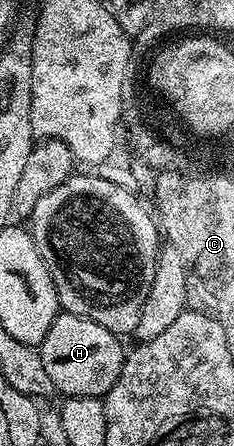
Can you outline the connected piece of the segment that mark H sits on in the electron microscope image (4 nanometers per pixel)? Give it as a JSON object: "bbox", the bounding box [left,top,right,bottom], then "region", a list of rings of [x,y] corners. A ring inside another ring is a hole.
{"bbox":[39,311,125,398],"region":[[[62,311],[58,313],[48,328],[44,341],[39,345],[39,351],[43,358],[43,366],[46,367],[47,374],[51,377],[54,389],[64,397],[95,397],[103,398],[114,388],[122,372],[124,364],[125,349],[123,350],[120,337],[106,327],[101,326],[85,316],[75,315],[74,312]]]}

